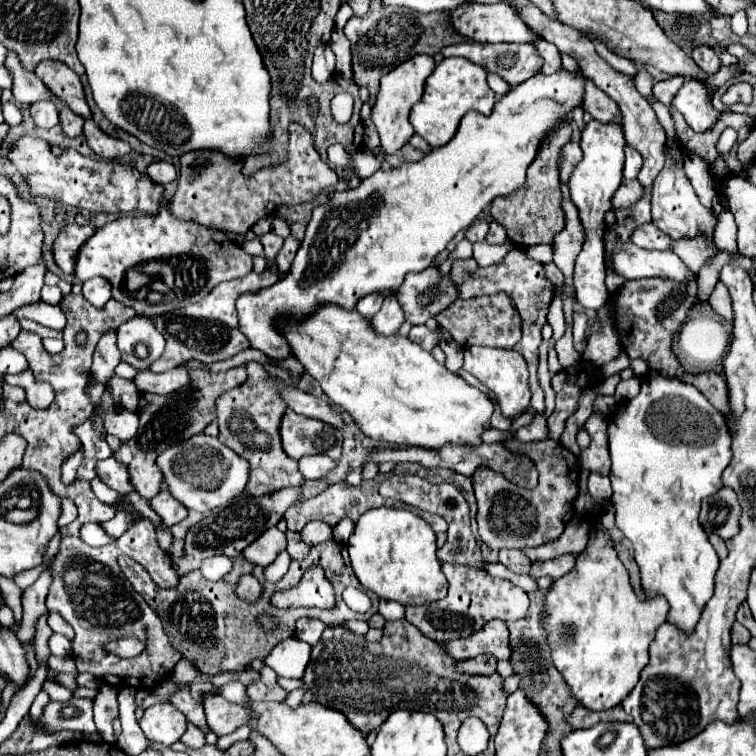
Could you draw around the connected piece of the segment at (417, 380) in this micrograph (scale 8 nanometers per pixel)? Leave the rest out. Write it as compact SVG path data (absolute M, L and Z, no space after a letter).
M321 306L311 318L301 324L283 326L283 334L295 354L323 388L323 392L357 424L357 428L375 442L387 442L395 446L419 446L427 450L441 450L445 444L479 446L481 434L493 414L493 402L481 390L469 386L461 376L449 372L439 364L431 352L423 350L409 338L401 336L379 336L371 334L369 320L359 312L347 312L339 306Z

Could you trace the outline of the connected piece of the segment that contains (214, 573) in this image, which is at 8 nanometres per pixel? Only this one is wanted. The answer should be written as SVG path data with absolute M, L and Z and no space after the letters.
M211 556L207 560L203 560L201 564L201 574L207 576L207 580L219 580L221 576L225 576L231 570L233 562L231 558L223 558L223 556Z

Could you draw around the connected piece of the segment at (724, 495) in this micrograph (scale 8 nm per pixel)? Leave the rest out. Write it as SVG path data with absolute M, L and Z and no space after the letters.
M723 486L713 496L705 498L699 516L707 534L717 534L723 540L733 538L739 532L739 500L737 494Z

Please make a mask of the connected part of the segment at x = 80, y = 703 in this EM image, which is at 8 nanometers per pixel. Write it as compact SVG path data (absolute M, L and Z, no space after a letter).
M71 698L67 702L49 702L43 716L43 728L49 732L73 730L93 732L93 702L91 698Z

